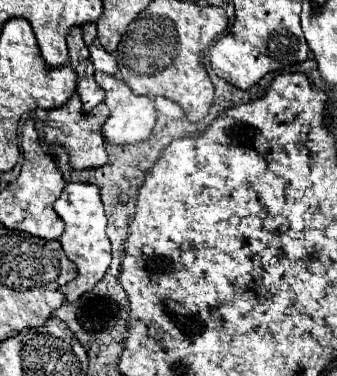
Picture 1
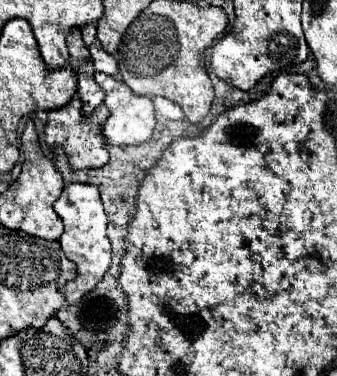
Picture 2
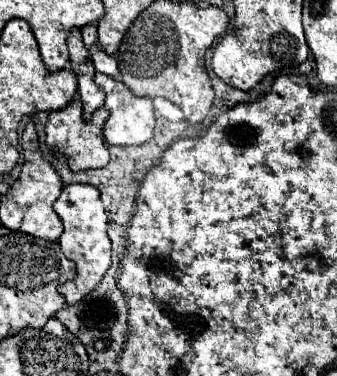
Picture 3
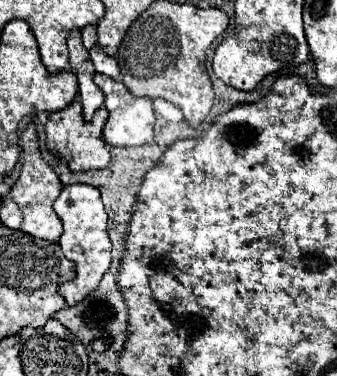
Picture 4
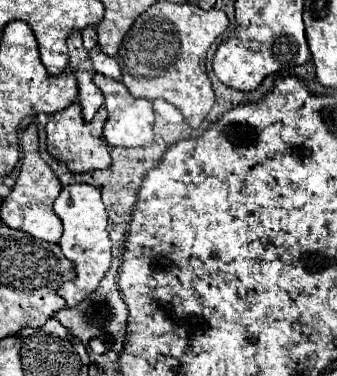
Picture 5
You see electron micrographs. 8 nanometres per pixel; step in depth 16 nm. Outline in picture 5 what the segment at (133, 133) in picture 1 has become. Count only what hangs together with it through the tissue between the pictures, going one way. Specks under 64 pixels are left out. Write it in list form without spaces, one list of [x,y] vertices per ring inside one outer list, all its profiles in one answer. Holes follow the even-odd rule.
[[[94,76],[96,86],[104,92],[104,106],[108,110],[108,120],[104,124],[104,138],[110,146],[146,146],[152,144],[152,126],[154,126],[154,110],[152,110],[152,100],[146,98],[134,98],[128,88],[118,82],[112,80],[108,76]]]

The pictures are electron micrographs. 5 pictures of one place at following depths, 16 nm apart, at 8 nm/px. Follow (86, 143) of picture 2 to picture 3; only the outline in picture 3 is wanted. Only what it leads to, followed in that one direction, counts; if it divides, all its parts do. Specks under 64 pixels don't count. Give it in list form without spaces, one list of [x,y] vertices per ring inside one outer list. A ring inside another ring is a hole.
[[[74,98],[68,106],[54,110],[48,114],[48,122],[46,122],[46,144],[52,148],[58,148],[64,152],[64,156],[68,158],[68,164],[74,172],[78,170],[90,170],[90,168],[104,168],[110,160],[104,136],[102,136],[102,126],[108,118],[108,110],[106,106],[100,106],[94,110],[92,118],[86,120],[82,116],[82,104],[78,98]]]

